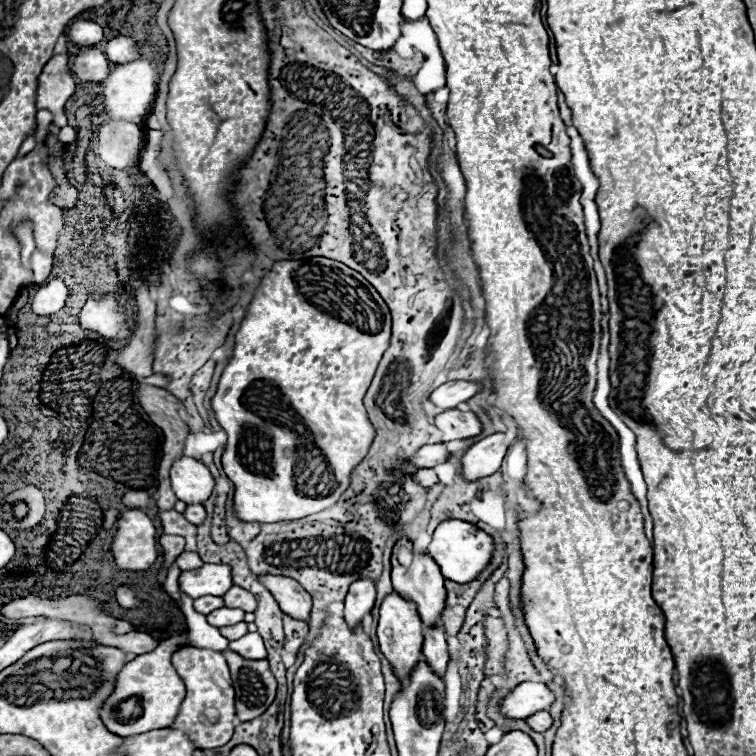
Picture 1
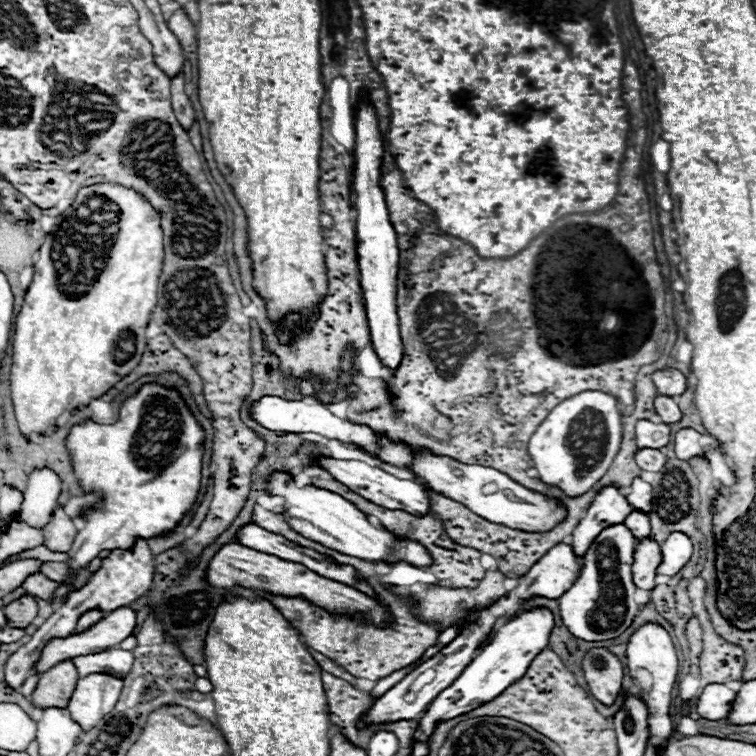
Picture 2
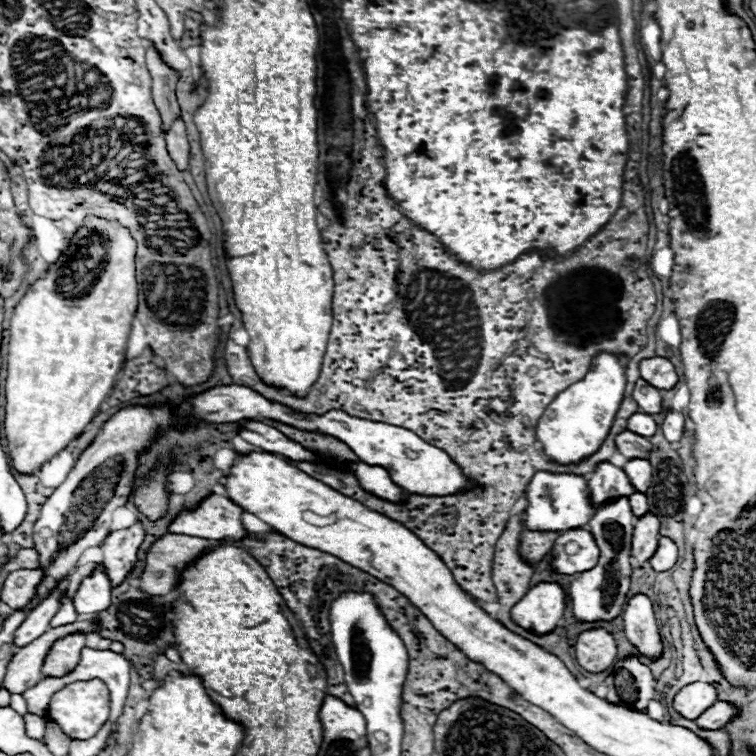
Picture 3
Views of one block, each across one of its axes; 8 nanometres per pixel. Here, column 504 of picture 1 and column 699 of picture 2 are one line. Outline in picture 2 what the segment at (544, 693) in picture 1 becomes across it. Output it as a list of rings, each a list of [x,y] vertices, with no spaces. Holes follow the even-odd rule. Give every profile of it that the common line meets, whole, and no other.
[[[708,684],[696,700],[696,712],[710,720],[722,720],[726,712],[730,712],[730,704],[734,702],[736,690],[726,684]]]

